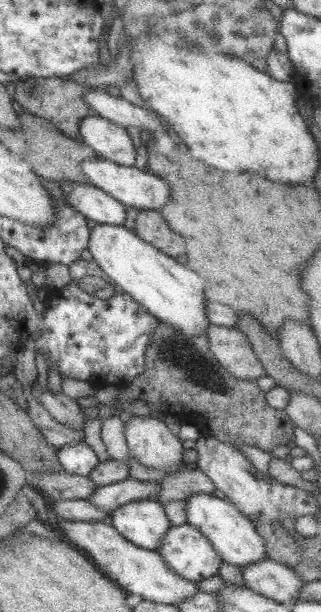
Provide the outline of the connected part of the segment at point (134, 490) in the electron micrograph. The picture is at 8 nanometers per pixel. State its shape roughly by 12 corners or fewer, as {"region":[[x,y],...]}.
{"region":[[128,477],[96,487],[87,499],[111,512],[136,499],[155,500],[158,481]]}

